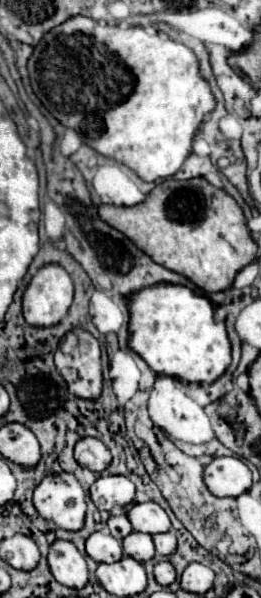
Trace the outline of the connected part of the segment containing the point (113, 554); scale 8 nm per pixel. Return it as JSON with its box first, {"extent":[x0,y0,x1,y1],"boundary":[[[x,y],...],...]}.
{"extent":[87,531,123,563],"boundary":[[[95,531],[87,539],[87,555],[97,563],[115,563],[123,557],[121,541],[115,539],[109,531]]]}

